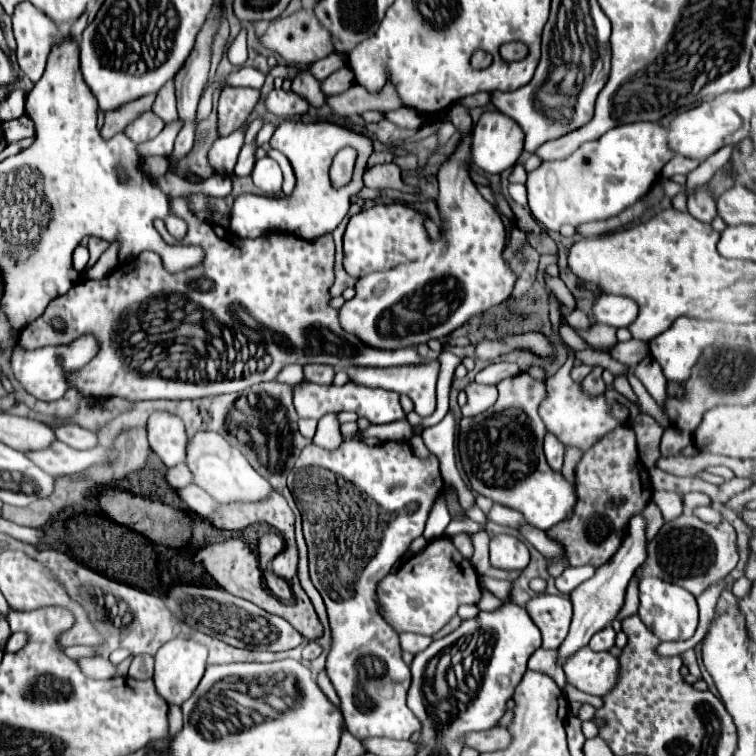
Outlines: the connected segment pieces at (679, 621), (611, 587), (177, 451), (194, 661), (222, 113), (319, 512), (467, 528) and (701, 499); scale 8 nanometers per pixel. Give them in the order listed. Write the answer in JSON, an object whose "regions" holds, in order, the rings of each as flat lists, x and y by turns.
{"regions":[[[646,578,640,582,638,592,640,592,638,616,660,640,690,640,694,636,698,626,698,604,688,590,682,590,680,586,672,586,670,582,658,578]],[[638,514,630,520,630,534,626,538,626,542,622,544,622,548,600,568,596,568,594,576,588,578,586,582,582,582,572,594,570,600,574,604,574,618,572,618,572,626,570,632,566,636,566,640,562,642,560,650,560,664,564,664,564,658,568,658,570,654,574,654,574,650,580,650,582,646,586,646,590,642,590,638,602,630,604,626,608,626,618,610,624,604,624,596,626,596,626,586,630,582,630,578,634,576,636,568,646,560,646,536,644,536,644,518]],[[156,410,150,414,146,430,150,448,160,456,166,466,176,466,186,460,188,436,178,416,164,410]],[[182,638,170,640,156,652,156,668,154,668,154,676,152,676,156,694,160,698,164,698,168,706,172,706,172,704,182,706,196,690,198,682,204,676,204,670,206,670,206,648,202,644,198,644,194,640,182,640]],[[228,86,218,100,218,136,228,136,242,128,252,108,260,100,260,90]],[[344,440,336,450,310,444,296,460,296,466,288,478,288,488,298,510,302,512,310,580,328,608,332,646,326,658,326,672,340,698,340,710,344,714,346,728,358,740,372,736,408,740,416,730,422,728,420,720,406,706,410,668,402,660,398,634,378,612,374,594,376,584,390,572,394,562,404,556,410,542,422,536,428,514,444,488,440,462,434,454,428,458,418,458,412,452,408,440,390,440,378,446,366,446,362,440]],[[463,515,461,519,452,519,445,530,445,536,453,537,460,532,474,534,485,530,481,525,473,522,467,516]],[[702,492,684,494,684,512,692,512,696,506,706,506,706,504,712,504,712,500,710,500,710,496,706,496]]]}

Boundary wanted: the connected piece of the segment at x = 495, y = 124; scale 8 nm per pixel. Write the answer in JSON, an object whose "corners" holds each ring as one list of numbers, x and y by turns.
{"corners":[[500,110,480,116,472,132,472,162,488,174,512,168,524,148,522,128]]}

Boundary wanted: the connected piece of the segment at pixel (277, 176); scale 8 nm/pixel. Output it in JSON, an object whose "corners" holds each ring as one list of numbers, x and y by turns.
{"corners":[[264,156,256,162,254,166,254,172,252,172,252,178,254,178,254,184,264,190,266,195,276,195,281,191,283,183,282,171,272,158]]}

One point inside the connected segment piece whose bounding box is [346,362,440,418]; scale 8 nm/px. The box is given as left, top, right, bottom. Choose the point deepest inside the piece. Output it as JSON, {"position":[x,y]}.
{"position":[418,381]}

